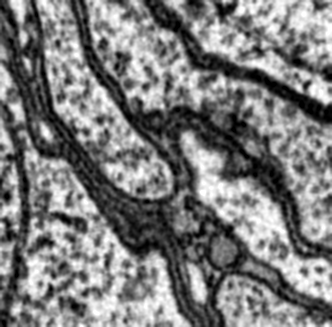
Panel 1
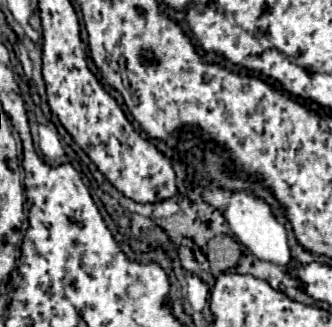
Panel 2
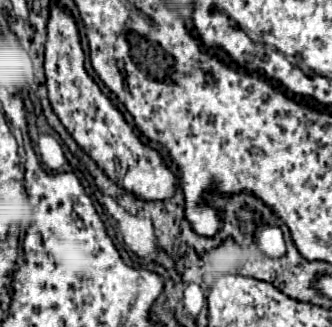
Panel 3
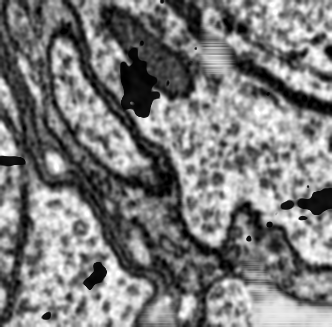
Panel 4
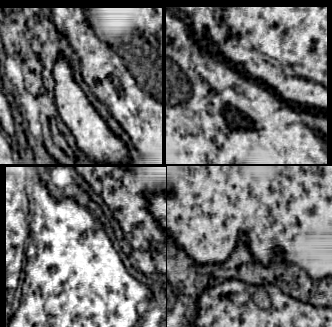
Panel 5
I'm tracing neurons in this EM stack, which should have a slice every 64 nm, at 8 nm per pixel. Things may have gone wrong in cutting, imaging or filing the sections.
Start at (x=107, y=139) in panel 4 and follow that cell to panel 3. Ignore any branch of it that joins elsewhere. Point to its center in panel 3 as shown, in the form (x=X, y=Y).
(x=98, y=127)

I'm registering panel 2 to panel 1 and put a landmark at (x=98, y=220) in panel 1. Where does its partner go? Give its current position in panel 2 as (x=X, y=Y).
(x=98, y=220)

